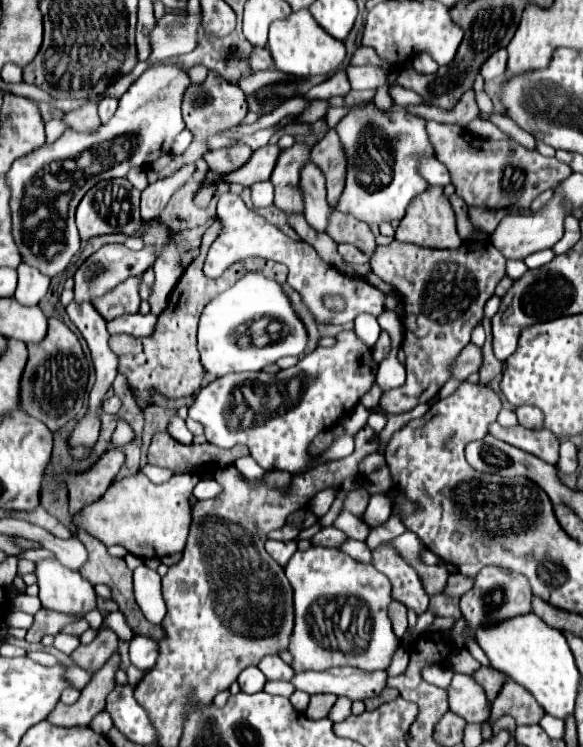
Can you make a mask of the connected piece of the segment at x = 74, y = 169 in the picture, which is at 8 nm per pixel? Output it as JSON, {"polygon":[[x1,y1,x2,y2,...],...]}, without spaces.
{"polygon":[[174,65,152,67,144,71,128,87,128,91,118,99,118,109,114,117,110,119,110,123,102,125,96,133,86,133,84,139,74,139,74,131,66,131,54,143,36,149,34,153,18,159,12,165,12,169,8,171,8,185,12,189,12,201,10,201,12,235,24,261,32,263,36,269,40,269,48,277,54,277,66,269,70,259,80,249,80,237,78,237,78,229,74,223,74,211,80,199,98,181,112,179,112,177,126,177,126,173,132,167,144,167,144,163,150,165,160,155,170,153,174,137,184,129,180,105,182,105,182,95,188,85,190,85,190,79,184,69,178,69]]}

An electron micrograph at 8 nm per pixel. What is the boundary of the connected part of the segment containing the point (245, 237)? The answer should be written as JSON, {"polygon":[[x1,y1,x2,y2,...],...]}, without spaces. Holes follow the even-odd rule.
{"polygon":[[234,193,220,195,220,199,218,199,218,217,224,223,224,229,222,229,222,235,212,243,212,247,208,251,208,257,204,261,204,275,206,277,216,279,228,267,232,267,234,263,238,263,242,259,248,259,248,257,260,257,260,259,270,259,270,261,284,263,288,267,288,285,294,291,300,293,302,303,310,309,316,323,346,325,346,323,352,323,356,319,356,315,360,315,360,313,372,313,372,315,378,317,384,311,386,295,380,289,372,287,364,277,346,275,346,273,338,271,334,265,324,263,318,257,318,253,314,251,312,245,308,245,304,241,292,241,276,225,266,221,266,217,262,217,256,211,248,209,238,195,234,195],[328,293,342,295,346,299,346,311,342,311,342,313,328,311,322,305,322,297,328,295]]}

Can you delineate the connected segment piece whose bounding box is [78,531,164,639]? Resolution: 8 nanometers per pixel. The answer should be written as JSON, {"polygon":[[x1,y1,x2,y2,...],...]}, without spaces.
{"polygon":[[78,531,78,539,84,543,84,547,86,547,86,551,88,551,88,561,80,567,82,577,88,579,92,585,96,585,96,583,104,583,104,585,110,587,110,591,112,591,112,599,120,605,120,609,122,609,122,613,126,615,130,627,132,627,138,635,146,635,146,637,150,637,150,639,162,639,162,637,164,637,162,627,160,627,160,625,152,625,152,623,148,623,148,621,144,619,140,607,138,607,136,601,134,601,134,591,132,591,132,571,126,567,124,559,114,559,114,557,110,557,108,551,106,551,106,547,104,547,98,539,92,539,90,535,86,535,86,531]]}

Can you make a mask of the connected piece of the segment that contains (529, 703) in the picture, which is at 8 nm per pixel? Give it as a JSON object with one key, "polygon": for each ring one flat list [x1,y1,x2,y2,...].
{"polygon":[[506,679,504,691,500,691,496,701,492,703,490,723,494,723,496,717,500,717,500,715,512,715,516,719,516,725,532,725,532,723,540,723,540,719,546,713,536,703,536,699,532,699,532,695,528,695,528,691,524,691,512,679]]}

